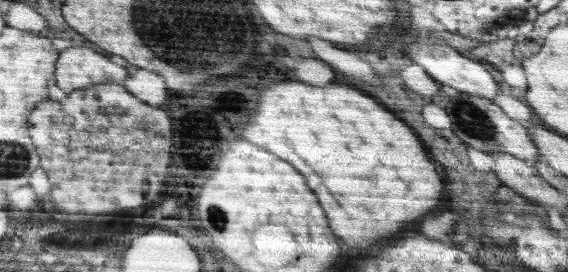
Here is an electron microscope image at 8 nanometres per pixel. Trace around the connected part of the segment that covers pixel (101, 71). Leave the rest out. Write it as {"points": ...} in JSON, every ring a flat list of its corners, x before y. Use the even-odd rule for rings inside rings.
{"points":[[74,47,74,49,62,51,61,55,56,71,57,85,69,95,74,93,76,89,86,89,86,87,98,83,108,83,110,81,123,85,124,80,129,76,124,67,118,67,108,57,104,57,104,53,96,53,88,47]]}

